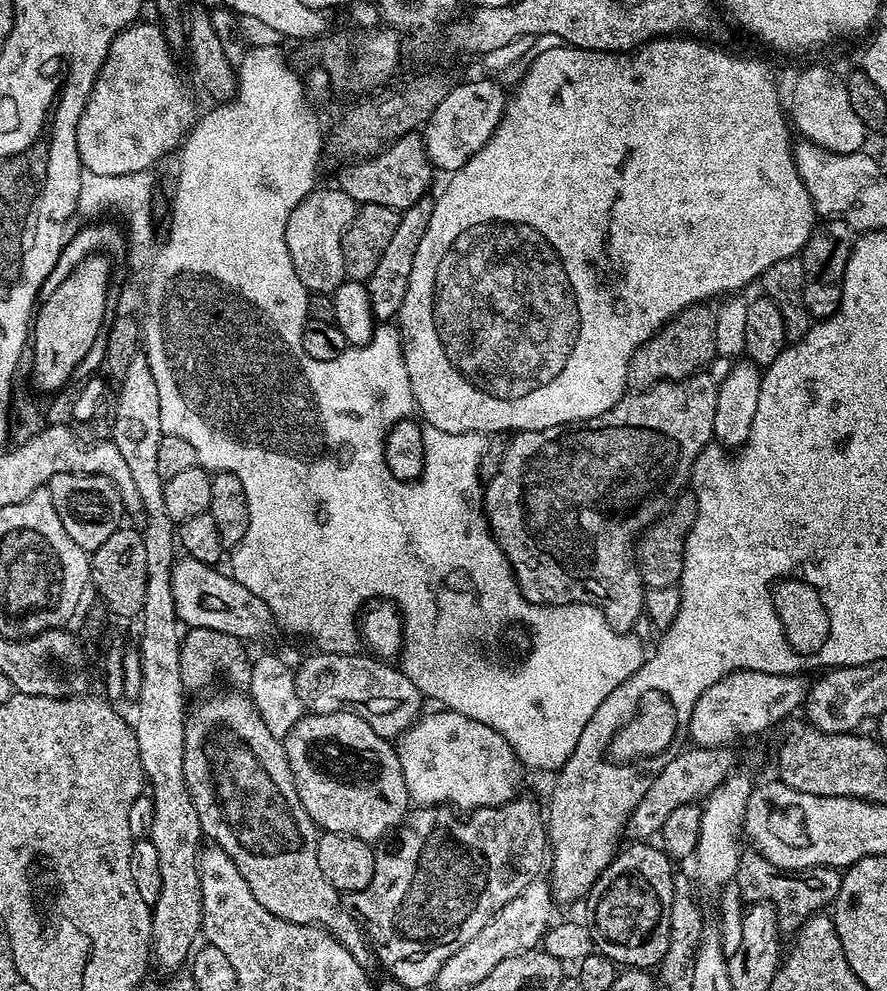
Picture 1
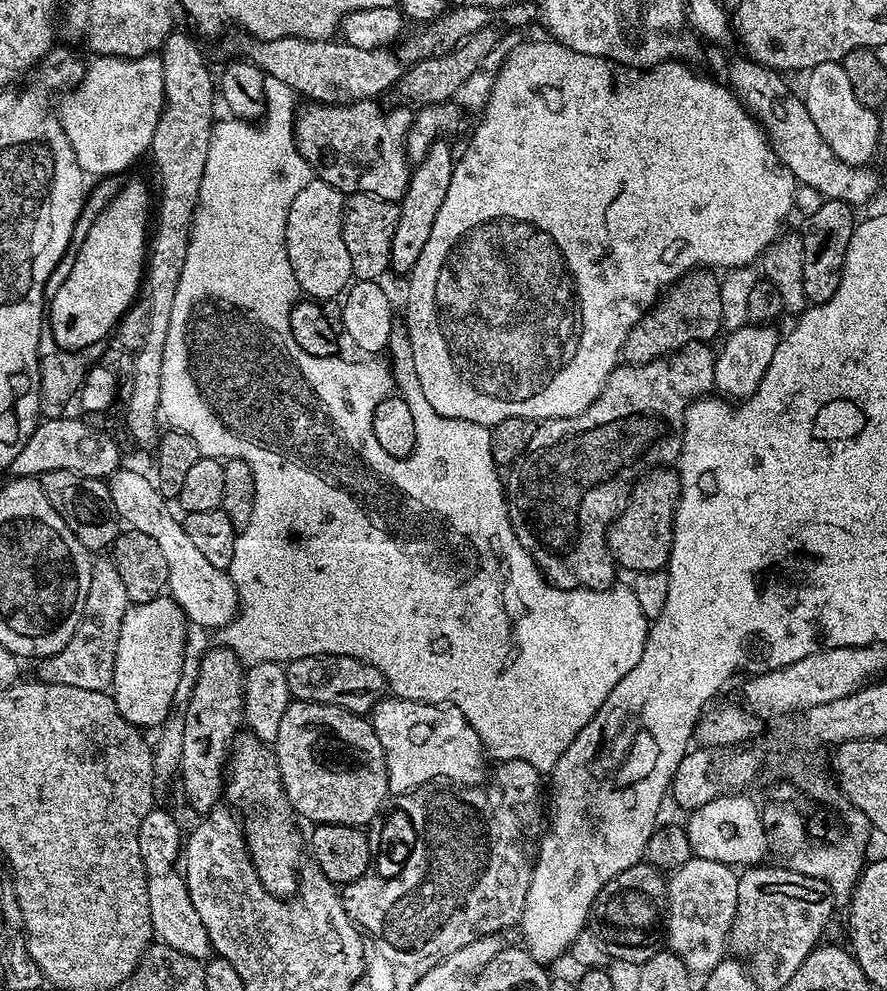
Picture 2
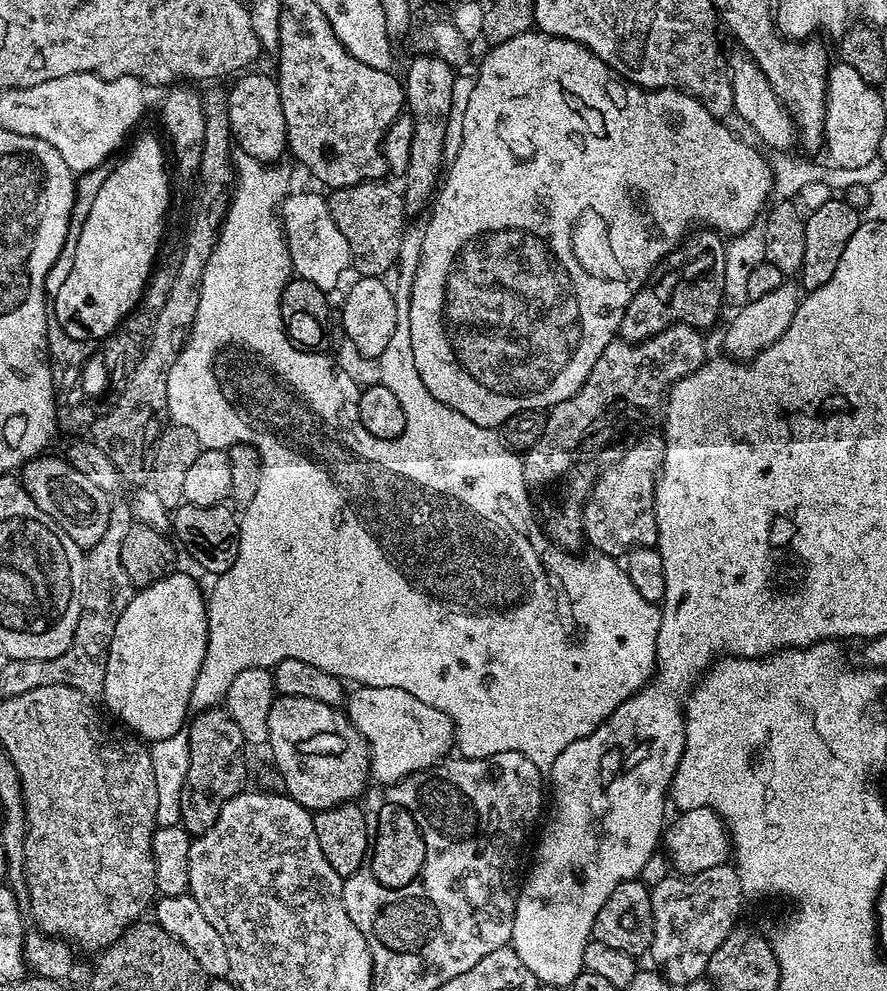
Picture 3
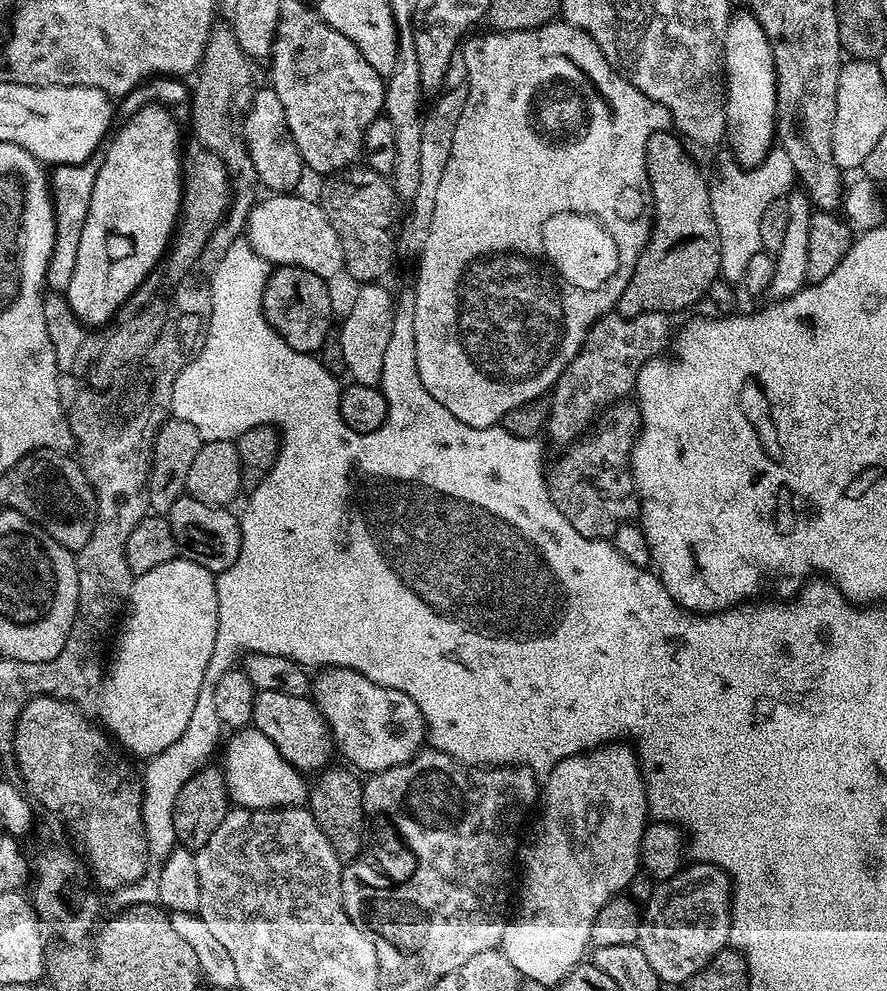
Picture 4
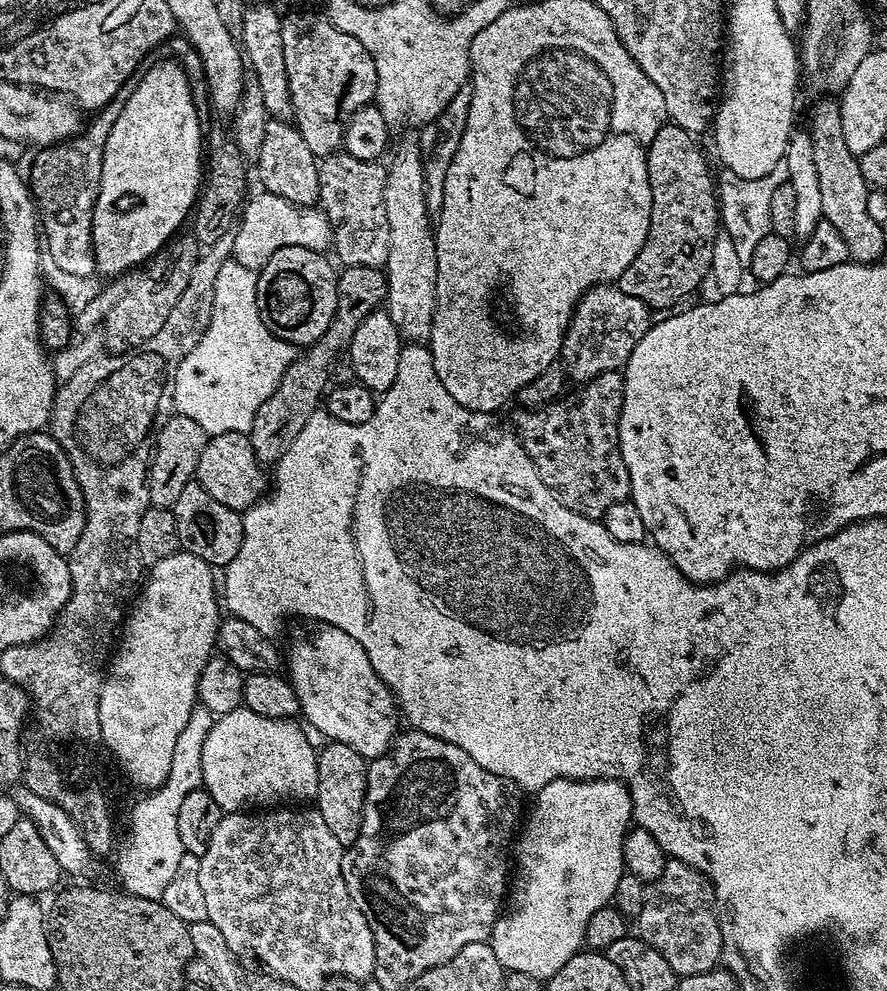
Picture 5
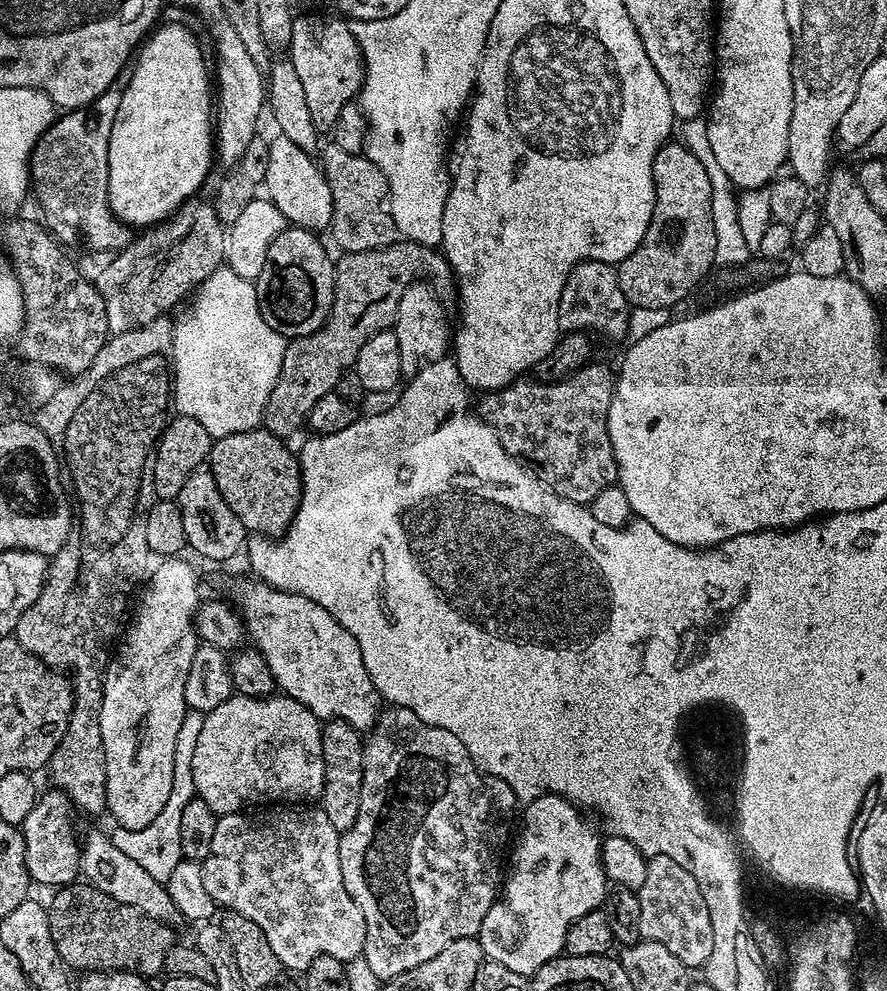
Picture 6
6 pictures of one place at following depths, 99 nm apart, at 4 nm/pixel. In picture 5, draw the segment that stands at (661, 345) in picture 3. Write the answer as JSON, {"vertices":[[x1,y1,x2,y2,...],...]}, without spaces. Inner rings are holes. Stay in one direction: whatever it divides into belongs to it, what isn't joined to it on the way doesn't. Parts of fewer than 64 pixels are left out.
{"vertices":[[615,283,595,284,585,290,572,312,568,333,564,336,562,367,569,381,583,386,598,374,623,369,634,346,650,326,650,309,638,298,630,298]]}

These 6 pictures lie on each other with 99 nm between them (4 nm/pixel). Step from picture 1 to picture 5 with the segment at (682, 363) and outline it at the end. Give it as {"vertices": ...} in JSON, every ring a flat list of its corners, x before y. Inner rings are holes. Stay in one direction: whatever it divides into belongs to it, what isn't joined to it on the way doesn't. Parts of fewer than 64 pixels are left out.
{"vertices":[[666,122,660,129,658,130,658,134,654,134,654,142,650,142,650,146,648,147,648,177,650,178,650,190,652,191,652,209,650,210,650,230,646,234,646,242,642,242,642,250,638,250,638,254,634,258,634,262,630,262,630,266,626,266,626,270,621,274,620,279,618,281,618,287,622,289,626,294,630,294,630,298,638,298,642,303,647,304,649,309,656,310,656,308,668,308,671,309,673,306,671,304,676,304,679,300,684,300,687,298,688,295,691,294,692,291,695,290,696,287,699,286,700,283,703,282,704,278,709,275,711,270,711,259,713,257,713,249,714,249,714,242,716,238,716,233,721,231,721,220,720,220,720,210,717,205,717,193,714,191,714,172,712,176,712,172,708,169,708,160,706,157,700,153,700,148,696,145,697,137,693,135,693,133,687,132,686,130,682,130,682,126,678,126,677,124]]}

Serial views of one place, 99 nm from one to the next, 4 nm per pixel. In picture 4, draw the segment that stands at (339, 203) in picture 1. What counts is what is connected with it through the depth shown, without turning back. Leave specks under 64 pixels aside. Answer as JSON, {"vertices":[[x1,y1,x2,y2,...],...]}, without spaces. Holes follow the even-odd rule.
{"vertices":[[268,194,253,204,246,225,247,243,269,265,294,264,325,278,341,275,344,251,328,215,315,199,303,200,296,195]]}

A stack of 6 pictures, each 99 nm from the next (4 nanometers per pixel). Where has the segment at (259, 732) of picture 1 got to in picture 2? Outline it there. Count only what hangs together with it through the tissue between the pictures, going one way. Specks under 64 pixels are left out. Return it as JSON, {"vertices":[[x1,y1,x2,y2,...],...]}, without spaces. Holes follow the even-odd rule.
{"vertices":[[237,735,226,764,224,796,242,821,248,857,262,886,274,896,291,897,298,887,300,859,306,856,306,836,300,833,301,825,284,789,275,751,254,735]]}

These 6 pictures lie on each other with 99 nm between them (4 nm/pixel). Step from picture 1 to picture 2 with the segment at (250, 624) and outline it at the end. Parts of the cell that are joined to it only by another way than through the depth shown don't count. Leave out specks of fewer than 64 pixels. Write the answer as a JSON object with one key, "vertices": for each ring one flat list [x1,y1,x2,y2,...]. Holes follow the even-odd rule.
{"vertices":[[121,466,106,480,114,510,121,521,124,520,133,532,150,534,158,542,166,558,168,571,167,595,178,602,189,625,200,628,223,630,240,610,240,599,232,577,225,569,212,565,194,546,194,541,186,535,183,523,168,509,169,501,160,493,159,487,140,472],[149,480,149,481,148,481]]}

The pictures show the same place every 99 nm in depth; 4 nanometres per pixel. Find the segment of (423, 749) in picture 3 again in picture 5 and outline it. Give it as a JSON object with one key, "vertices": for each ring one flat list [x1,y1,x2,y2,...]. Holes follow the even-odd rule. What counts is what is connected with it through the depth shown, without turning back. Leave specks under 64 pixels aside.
{"vertices":[[327,626,319,630,305,640,294,641,288,652,286,648,286,676,300,703,300,716,308,719,307,727,313,733,321,732,325,741,351,746,371,762,398,735,402,713,396,697,370,666,366,650,350,634]]}

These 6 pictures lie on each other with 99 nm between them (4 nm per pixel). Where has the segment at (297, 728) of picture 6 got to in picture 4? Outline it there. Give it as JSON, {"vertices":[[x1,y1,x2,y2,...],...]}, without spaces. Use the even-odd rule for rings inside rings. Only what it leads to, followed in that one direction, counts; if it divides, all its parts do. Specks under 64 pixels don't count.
{"vertices":[[246,727,231,733,222,748,222,771,228,799,242,808,299,808,307,805,310,784,305,773,282,758,278,746,257,728],[228,744,228,745,227,745]]}

